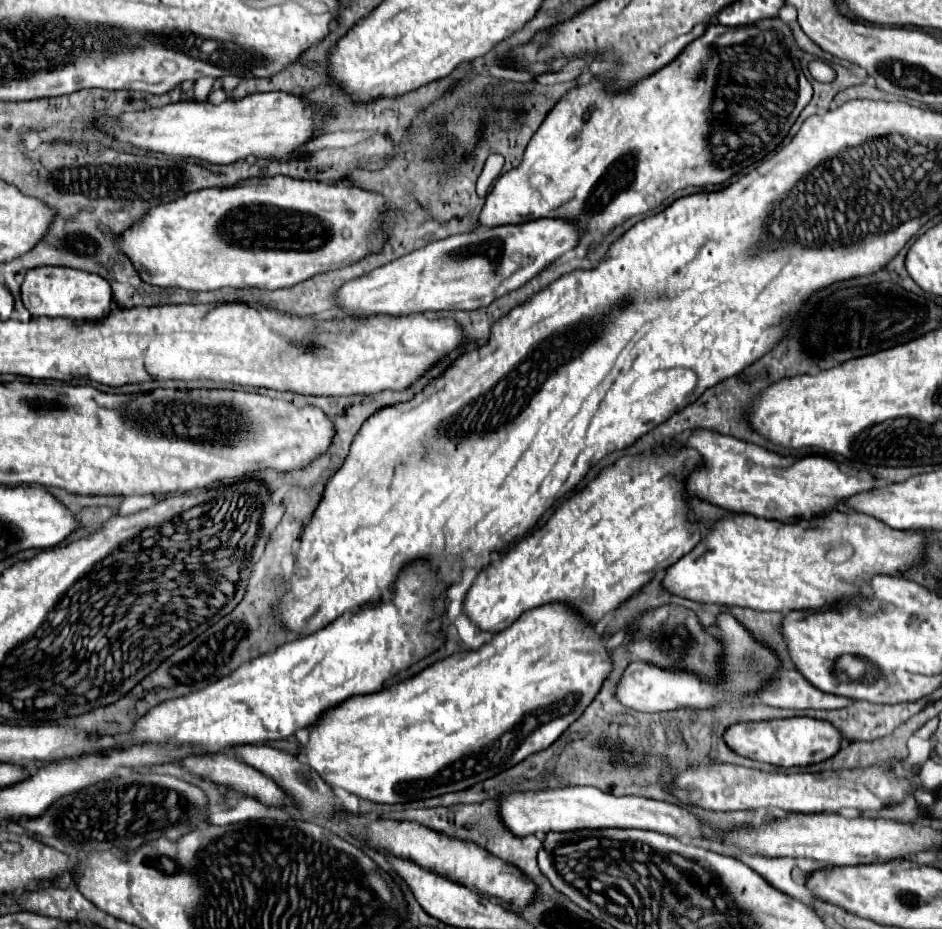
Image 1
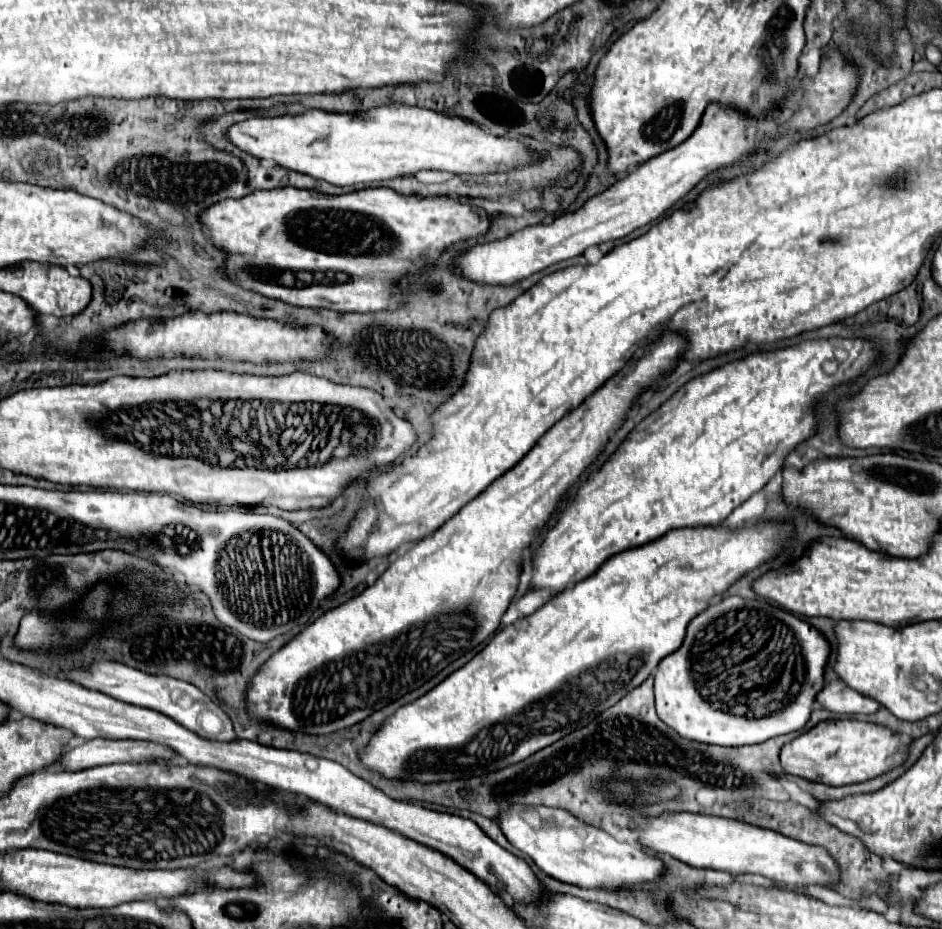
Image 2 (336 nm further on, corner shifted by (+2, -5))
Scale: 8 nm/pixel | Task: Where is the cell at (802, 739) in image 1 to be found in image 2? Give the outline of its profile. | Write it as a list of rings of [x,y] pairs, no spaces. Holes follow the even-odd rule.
[[[848,718],[824,720],[816,724],[812,730],[788,742],[780,752],[782,768],[788,774],[830,786],[844,786],[844,784],[872,780],[904,764],[906,758],[908,758],[908,744],[904,744],[898,738],[898,734],[886,730],[886,726],[848,720]]]

